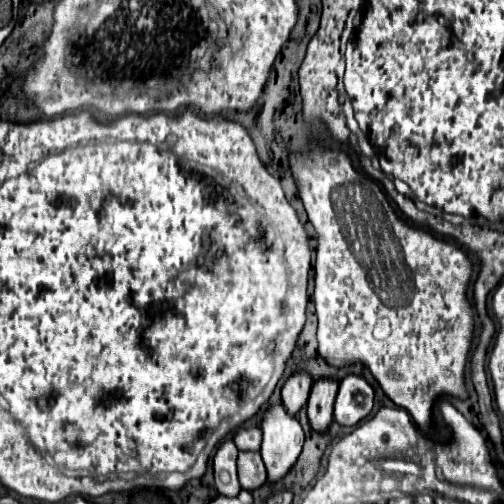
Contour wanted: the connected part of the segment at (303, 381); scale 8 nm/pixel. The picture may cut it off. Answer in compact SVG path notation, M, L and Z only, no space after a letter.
M296 372L290 376L282 388L282 404L288 410L288 414L298 416L298 412L304 408L312 388L312 378L306 372Z

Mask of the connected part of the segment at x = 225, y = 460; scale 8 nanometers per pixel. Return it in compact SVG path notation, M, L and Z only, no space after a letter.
M232 440L220 444L214 456L214 478L216 478L216 488L222 496L238 496L238 492L242 490L236 476L236 458L238 458L238 448L234 446Z

